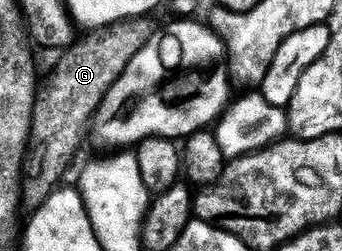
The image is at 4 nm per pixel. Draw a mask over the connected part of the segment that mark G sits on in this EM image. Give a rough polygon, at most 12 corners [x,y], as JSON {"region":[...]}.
{"region":[[151,18],[76,39],[36,99],[21,208],[64,183]]}

